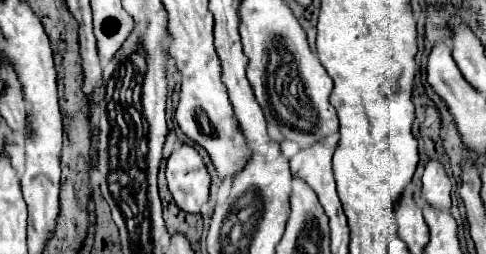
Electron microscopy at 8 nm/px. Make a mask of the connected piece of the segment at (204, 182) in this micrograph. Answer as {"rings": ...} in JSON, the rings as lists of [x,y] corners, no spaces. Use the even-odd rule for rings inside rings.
{"rings":[[[182,145],[170,153],[166,181],[176,205],[186,213],[198,213],[208,201],[212,177],[202,155],[190,145]]]}

